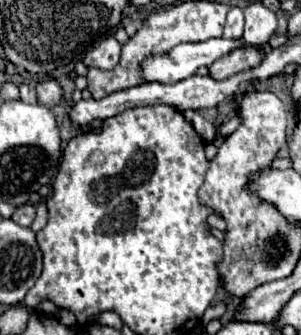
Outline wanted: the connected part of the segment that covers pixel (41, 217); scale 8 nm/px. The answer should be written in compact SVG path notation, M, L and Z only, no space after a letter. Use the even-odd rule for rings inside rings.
M40 202L40 204L36 206L36 218L34 218L30 230L32 230L32 232L40 232L40 230L46 226L46 222L48 222L48 208L46 208L44 202Z

